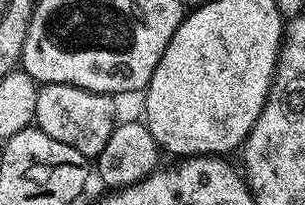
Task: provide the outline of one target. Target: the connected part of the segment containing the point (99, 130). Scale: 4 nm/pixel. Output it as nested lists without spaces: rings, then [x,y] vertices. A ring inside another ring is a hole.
[[[40,84],[34,124],[41,131],[45,131],[45,135],[49,135],[49,139],[57,139],[57,143],[66,143],[67,146],[73,147],[73,151],[81,151],[81,155],[85,155],[89,159],[95,159],[98,158],[101,151],[105,151],[105,143],[109,143],[109,135],[113,135],[115,130],[117,124],[115,101],[114,96],[105,93],[94,93],[76,85]]]

